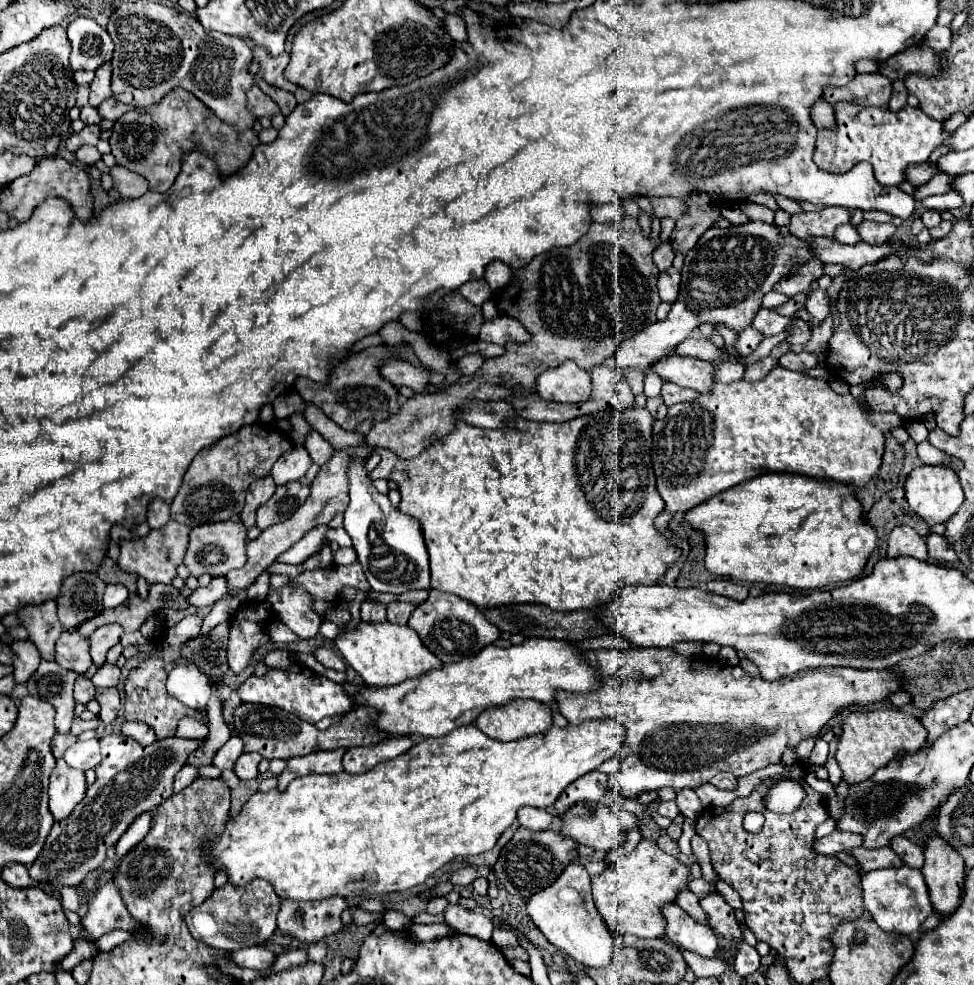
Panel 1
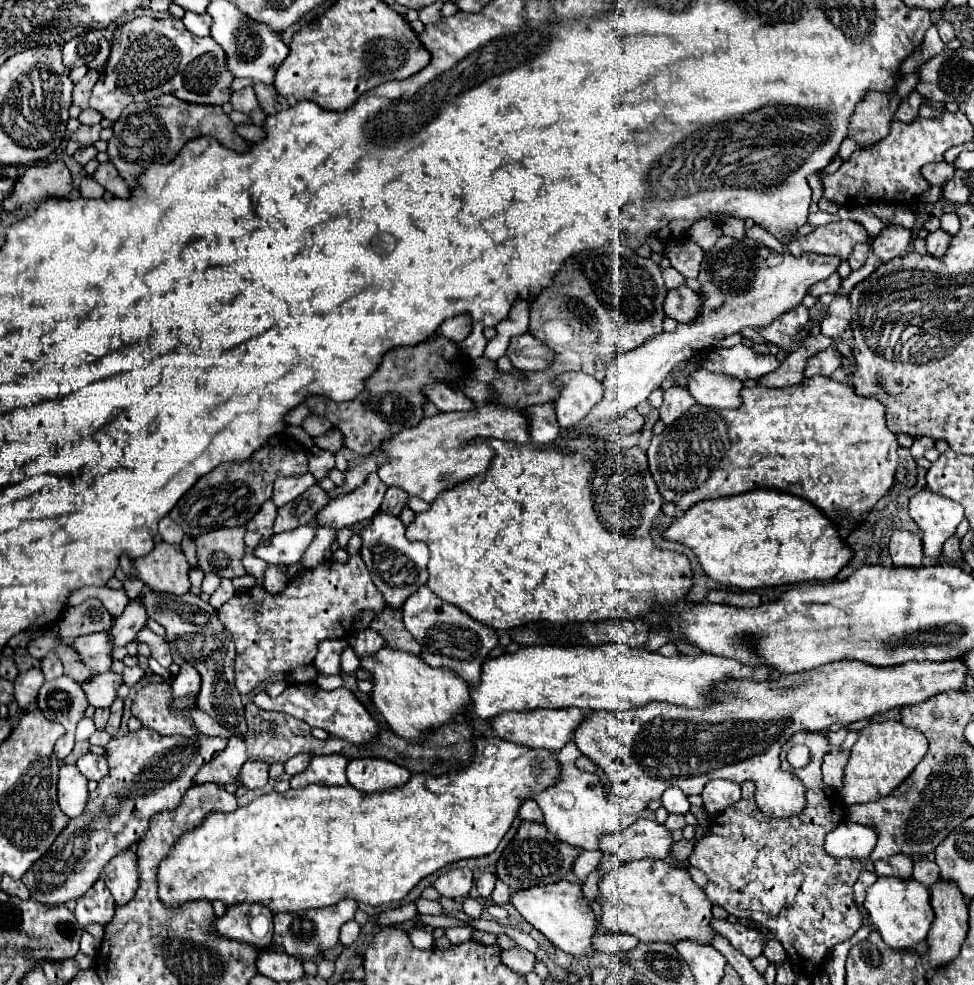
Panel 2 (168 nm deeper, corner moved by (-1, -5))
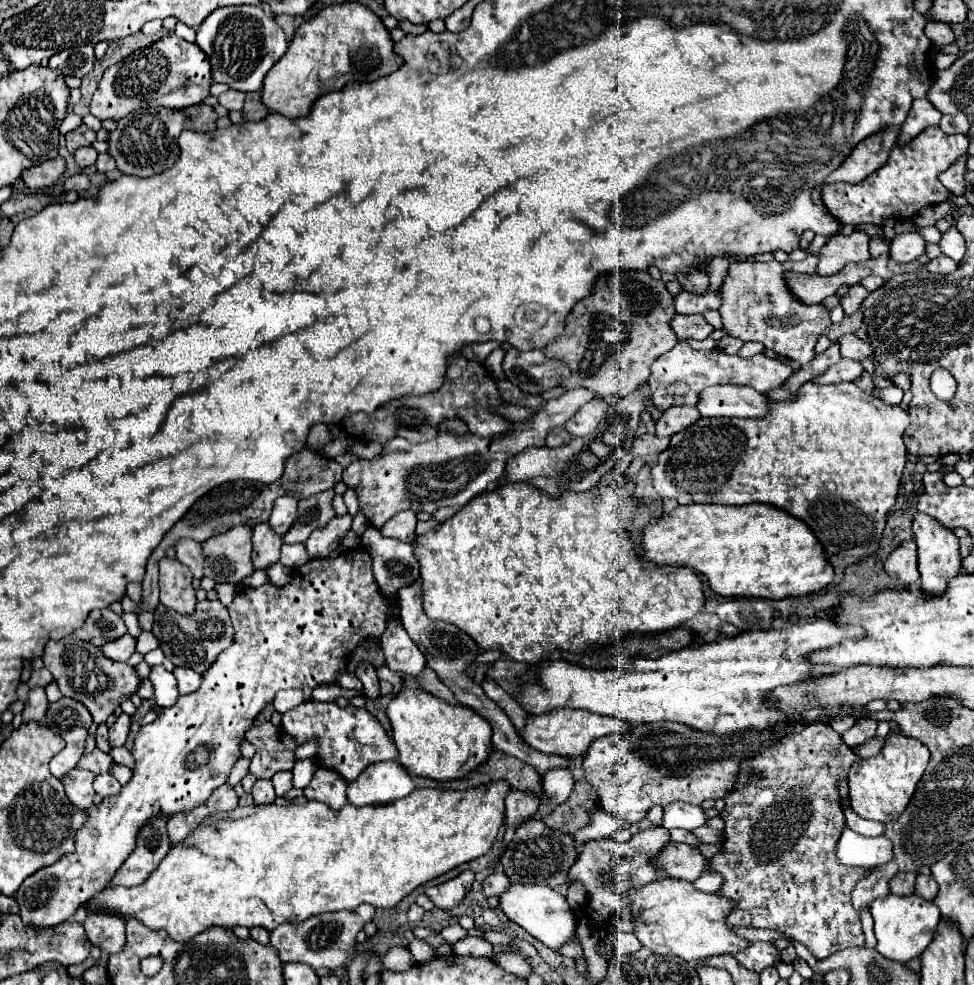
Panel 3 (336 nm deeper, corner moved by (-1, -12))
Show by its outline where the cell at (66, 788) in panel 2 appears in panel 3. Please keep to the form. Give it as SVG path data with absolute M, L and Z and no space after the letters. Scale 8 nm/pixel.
M73 768L69 774L61 778L65 786L65 794L73 802L73 806L81 810L89 810L93 806L93 796L95 796L93 778L95 778L93 772L79 770L79 768Z

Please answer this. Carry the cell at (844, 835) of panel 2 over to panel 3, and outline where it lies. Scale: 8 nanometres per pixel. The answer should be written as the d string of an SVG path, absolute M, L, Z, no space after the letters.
M845 827L835 854L845 866L881 866L893 858L891 842L885 836L865 836Z

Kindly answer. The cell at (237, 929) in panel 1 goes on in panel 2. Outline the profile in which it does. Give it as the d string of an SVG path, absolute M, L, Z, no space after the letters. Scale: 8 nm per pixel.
M239 905L239 907L227 907L225 917L219 917L215 921L215 931L219 935L225 935L229 939L237 939L237 941L245 941L245 943L255 943L259 949L265 949L271 945L273 939L273 927L269 927L265 937L257 937L251 931L251 919L257 915L265 915L269 921L273 919L273 913L267 907L259 907L259 905Z

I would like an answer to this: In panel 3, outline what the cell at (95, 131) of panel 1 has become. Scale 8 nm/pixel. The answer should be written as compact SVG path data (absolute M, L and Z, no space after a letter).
M81 124L77 130L69 132L65 138L67 138L67 150L73 154L81 146L91 146L95 142L95 132L89 130L85 124Z

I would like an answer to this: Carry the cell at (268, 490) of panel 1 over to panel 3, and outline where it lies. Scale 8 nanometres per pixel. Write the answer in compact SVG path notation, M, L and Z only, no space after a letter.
M267 524L253 526L253 566L265 570L279 560L279 548L283 544L281 536Z

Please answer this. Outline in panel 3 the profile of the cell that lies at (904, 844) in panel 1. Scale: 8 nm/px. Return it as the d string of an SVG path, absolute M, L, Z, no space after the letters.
M919 874L917 876L917 886L915 886L915 894L925 898L925 900L933 900L939 892L939 886L937 886L937 880L933 876L923 876Z

